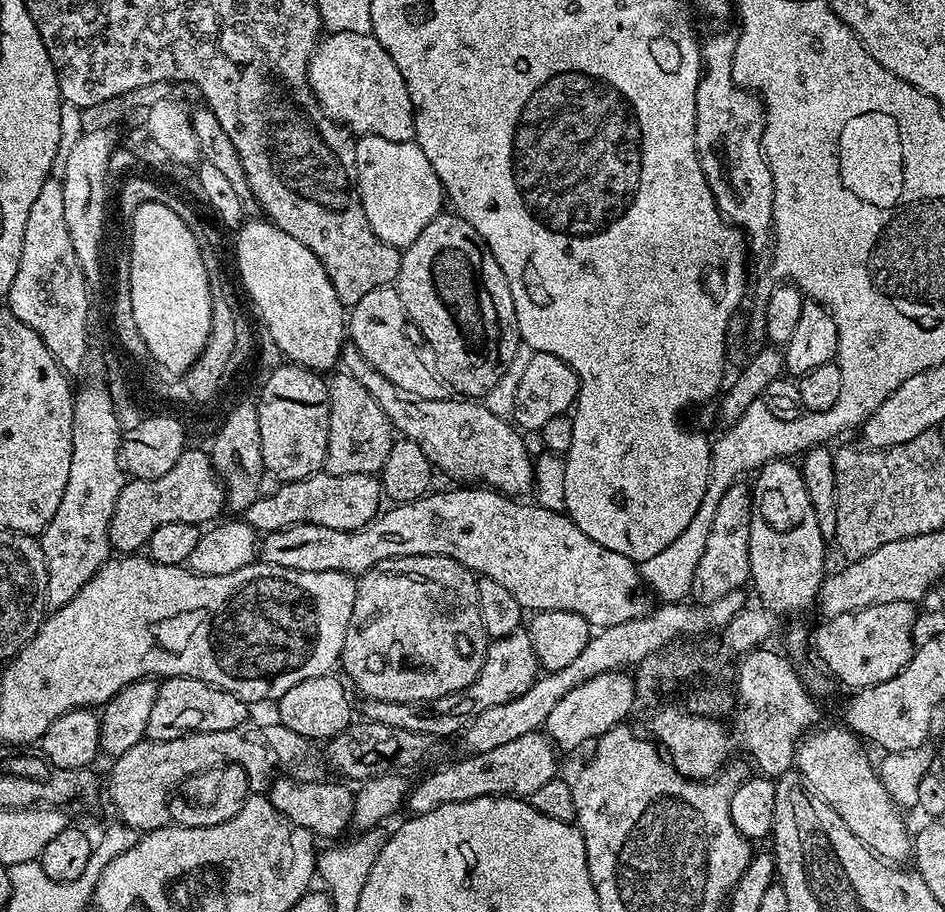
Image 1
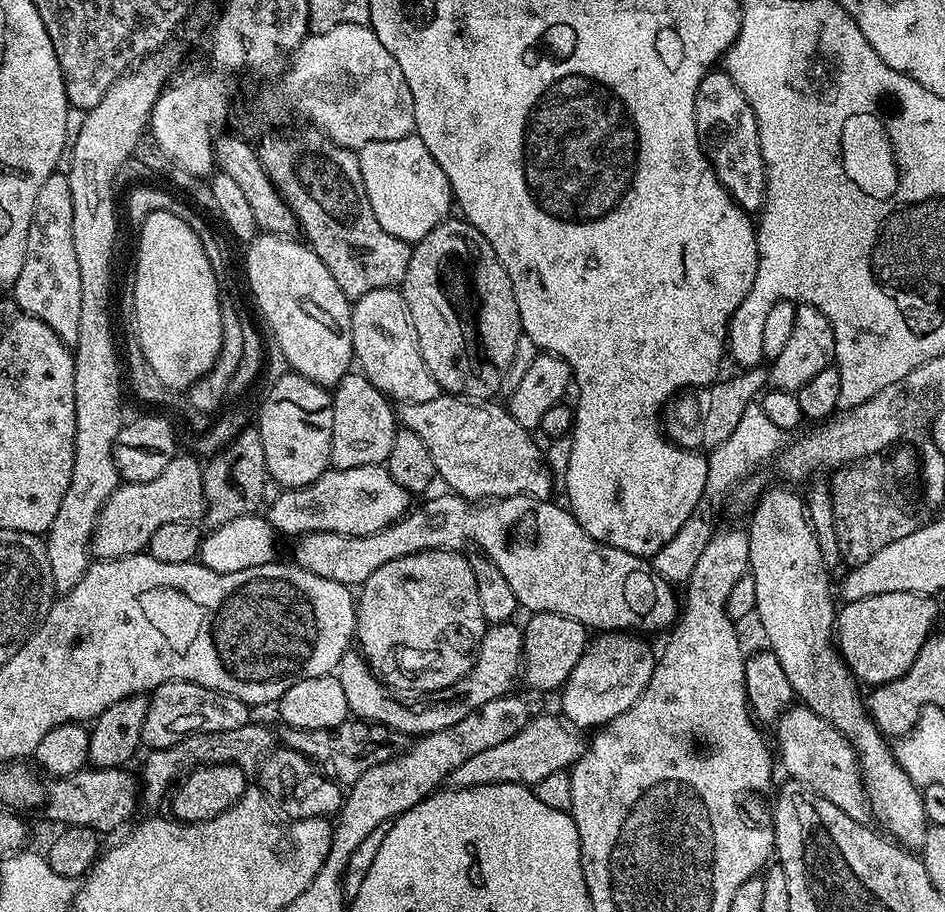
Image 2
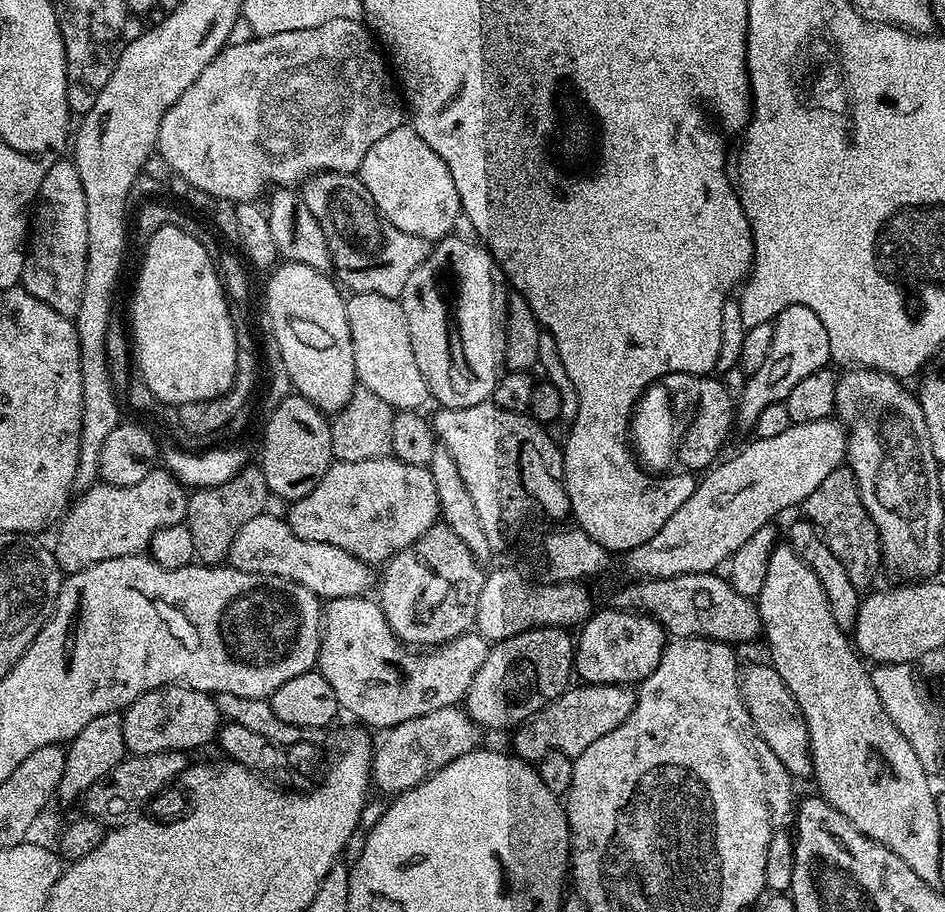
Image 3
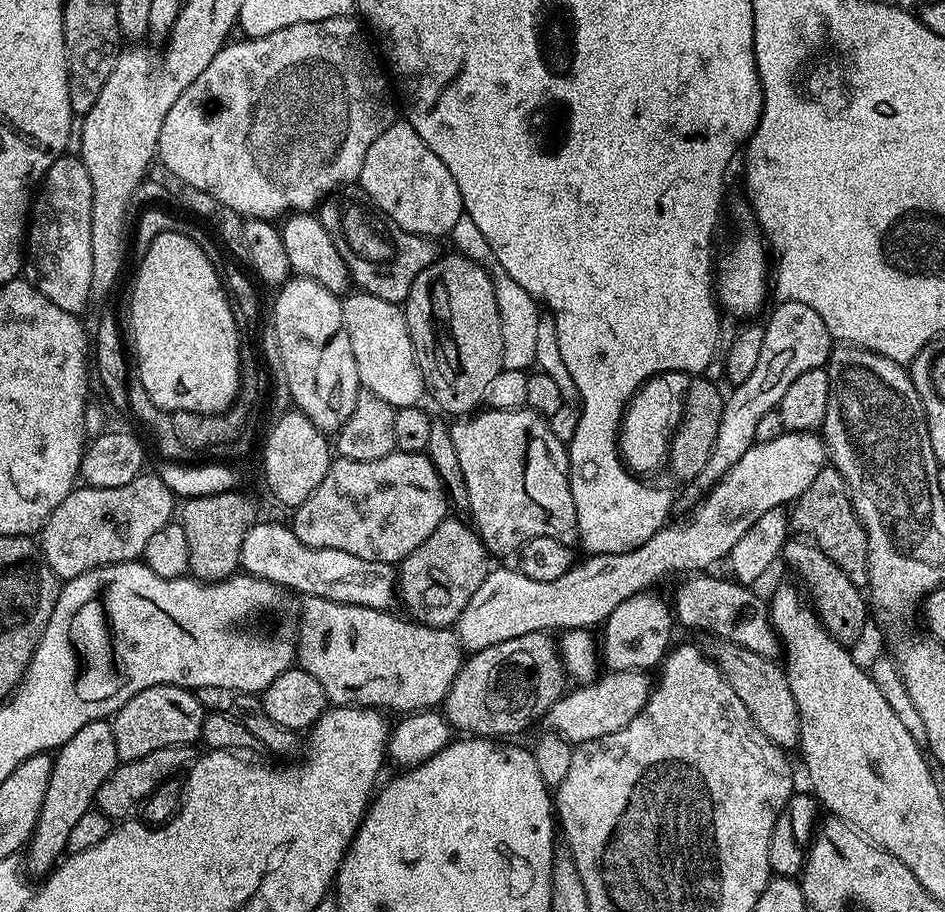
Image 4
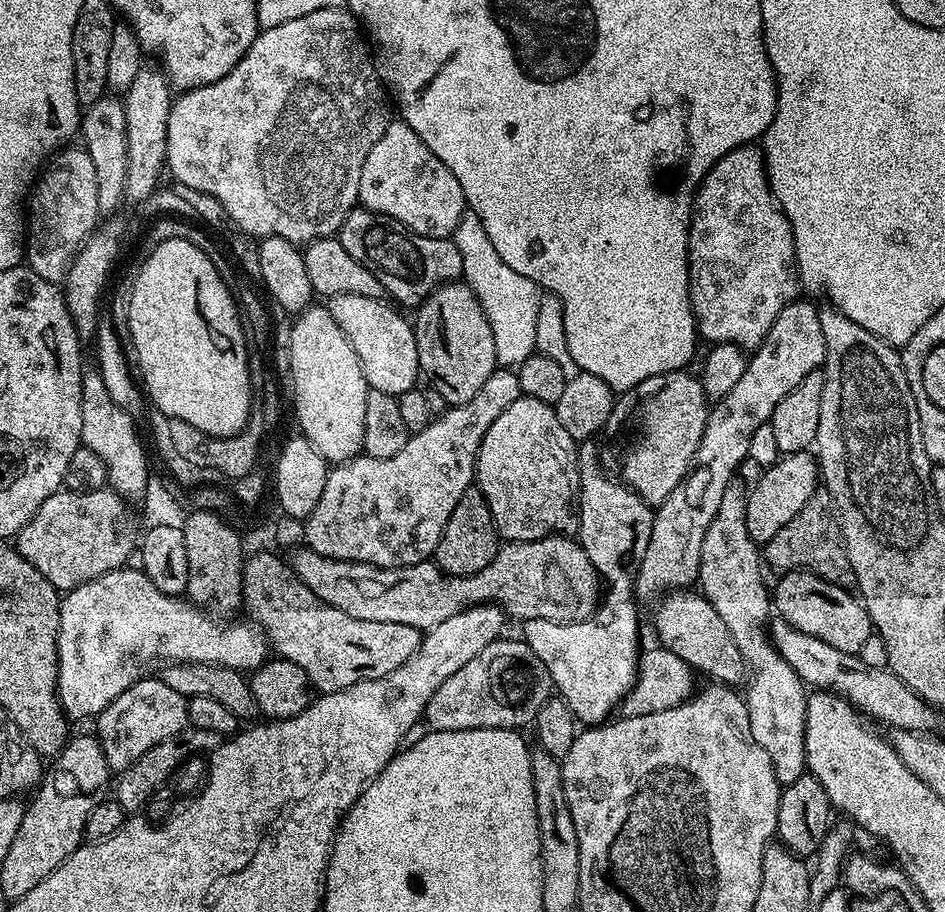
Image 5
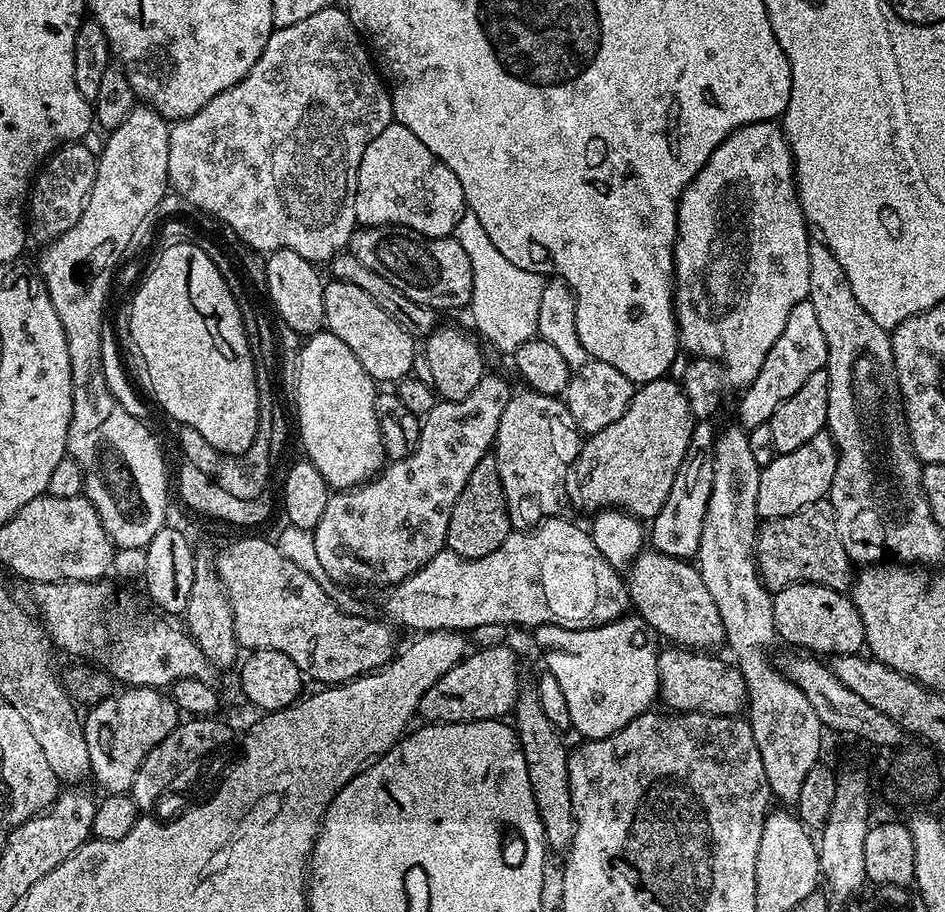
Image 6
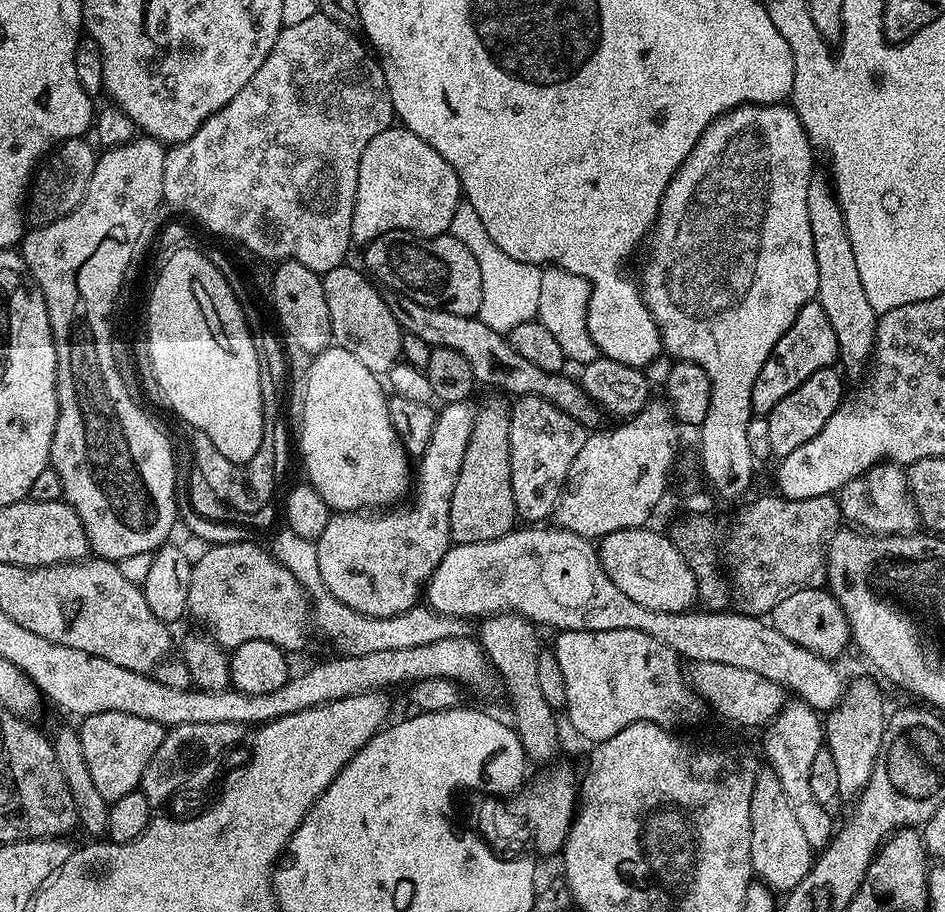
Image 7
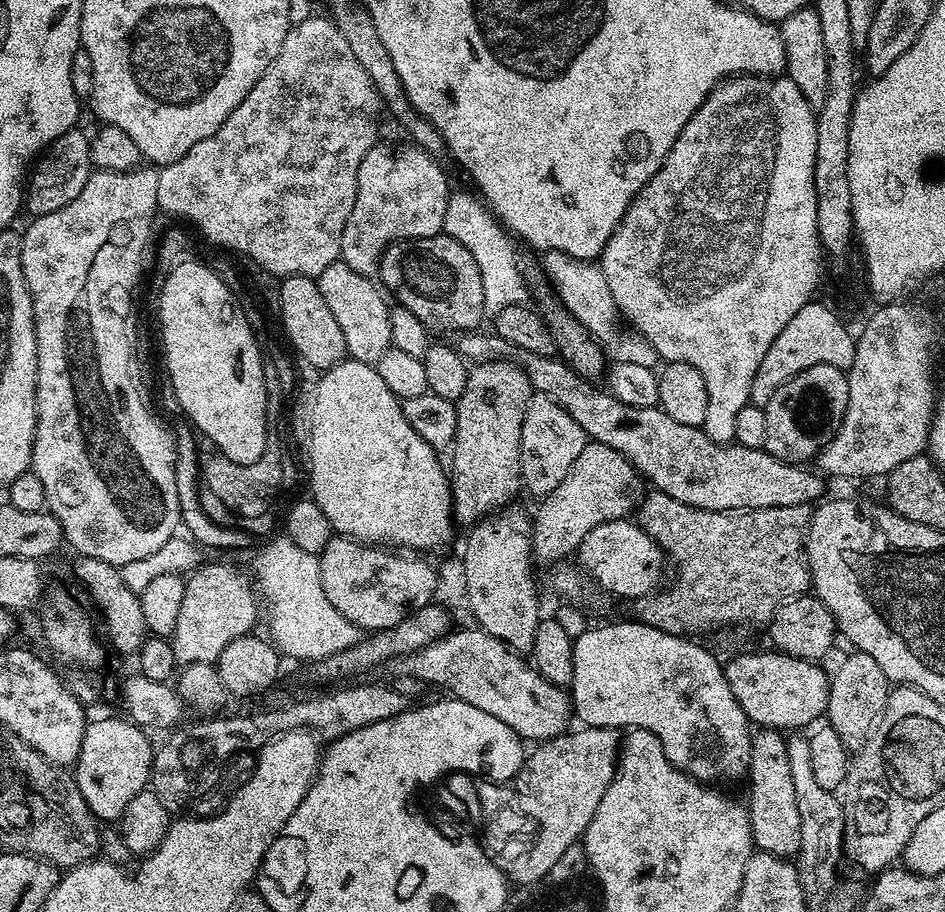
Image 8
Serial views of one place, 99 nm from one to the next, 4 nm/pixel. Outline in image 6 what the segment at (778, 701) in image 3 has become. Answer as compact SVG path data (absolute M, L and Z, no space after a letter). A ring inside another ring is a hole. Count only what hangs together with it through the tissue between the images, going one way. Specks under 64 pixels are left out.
M655 550L641 551L636 561L627 569L626 587L635 615L641 616L656 631L657 637L664 639L665 636L668 639L665 641L689 650L716 650L719 644L725 643L724 627L718 614L718 606L714 606L714 598L710 598L710 590L706 590L706 582L702 582L700 569L695 563L678 560Z

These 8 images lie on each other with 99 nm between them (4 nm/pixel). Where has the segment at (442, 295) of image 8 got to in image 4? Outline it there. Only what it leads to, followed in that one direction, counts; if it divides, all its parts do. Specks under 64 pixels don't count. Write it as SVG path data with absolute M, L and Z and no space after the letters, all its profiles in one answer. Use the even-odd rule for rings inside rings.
M348 204L341 210L334 227L338 254L342 254L357 289L386 298L391 304L403 305L414 278L438 259L432 245L435 243L415 232L402 230L375 207L364 204Z

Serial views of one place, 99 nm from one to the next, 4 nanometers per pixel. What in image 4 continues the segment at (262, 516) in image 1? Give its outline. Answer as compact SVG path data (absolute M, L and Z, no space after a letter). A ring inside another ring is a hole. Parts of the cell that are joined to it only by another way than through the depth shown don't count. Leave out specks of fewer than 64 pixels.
M391 452L386 458L374 462L358 462L343 458L333 459L326 470L326 478L318 482L318 490L306 498L299 508L295 509L293 520L290 520L292 532L311 548L342 550L370 562L382 562L393 566L399 565L411 552L418 550L430 534L449 515L448 496L444 493L445 481L440 479L439 472L424 452Z

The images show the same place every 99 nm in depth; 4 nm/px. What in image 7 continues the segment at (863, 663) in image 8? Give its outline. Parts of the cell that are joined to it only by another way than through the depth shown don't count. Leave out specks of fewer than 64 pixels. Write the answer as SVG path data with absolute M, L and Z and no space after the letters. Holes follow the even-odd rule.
M860 676L847 685L840 705L833 708L824 718L825 747L834 757L838 773L839 797L853 801L864 791L873 773L884 737L886 711L879 686L872 680Z

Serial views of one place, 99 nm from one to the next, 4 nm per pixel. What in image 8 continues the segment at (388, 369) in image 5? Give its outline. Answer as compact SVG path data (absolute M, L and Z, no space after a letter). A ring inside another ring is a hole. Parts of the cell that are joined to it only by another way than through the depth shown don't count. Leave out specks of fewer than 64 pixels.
M338 259L326 266L326 270L315 277L315 282L326 301L326 307L334 314L346 338L347 355L363 364L375 366L378 358L382 358L382 354L386 354L386 350L392 347L390 304L384 301L385 293L378 287L377 281L371 276L358 274L358 270L350 270L344 260Z

